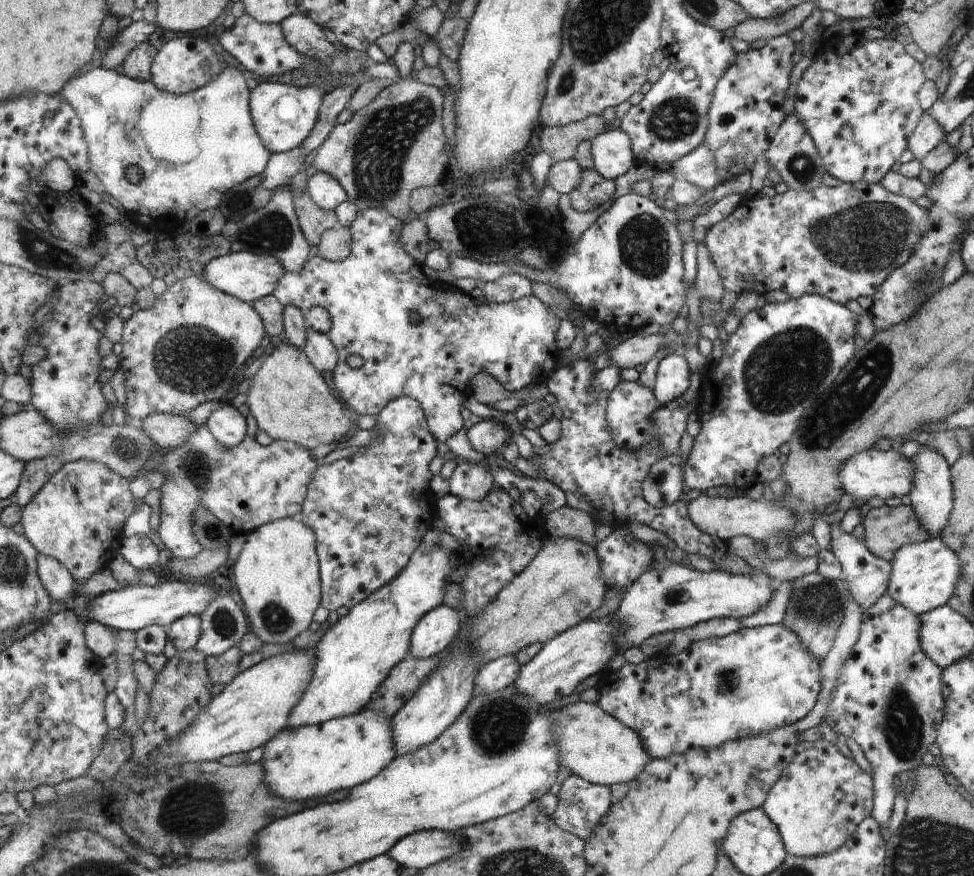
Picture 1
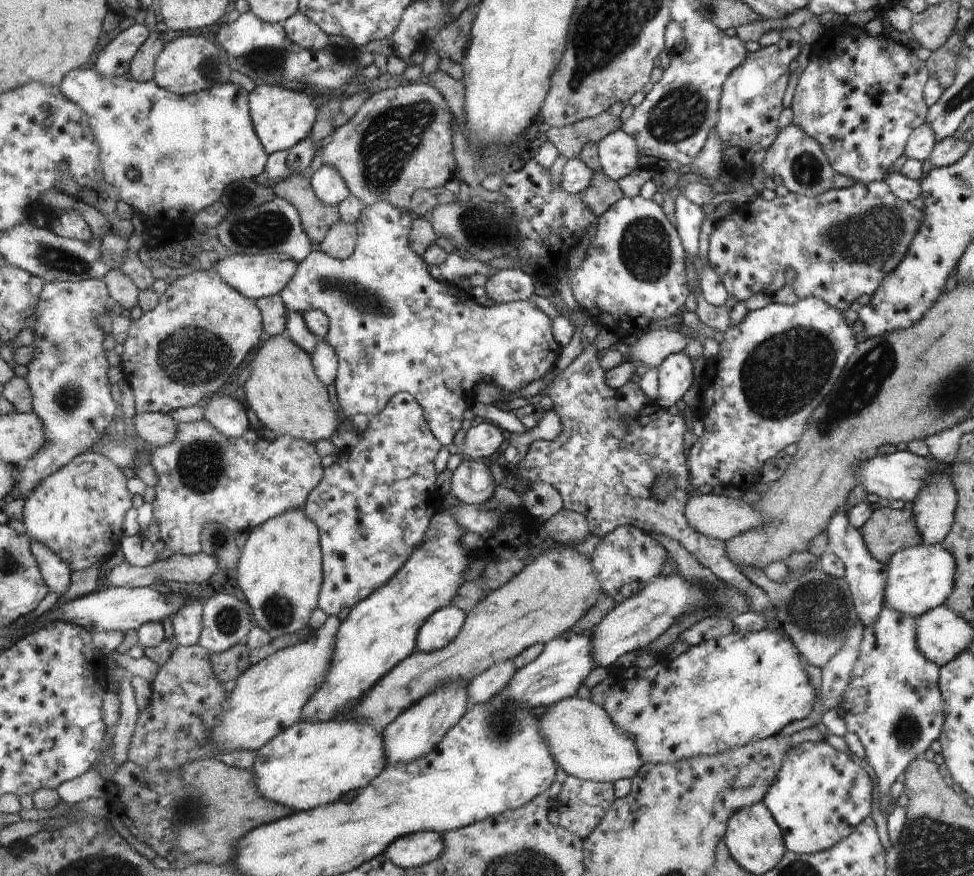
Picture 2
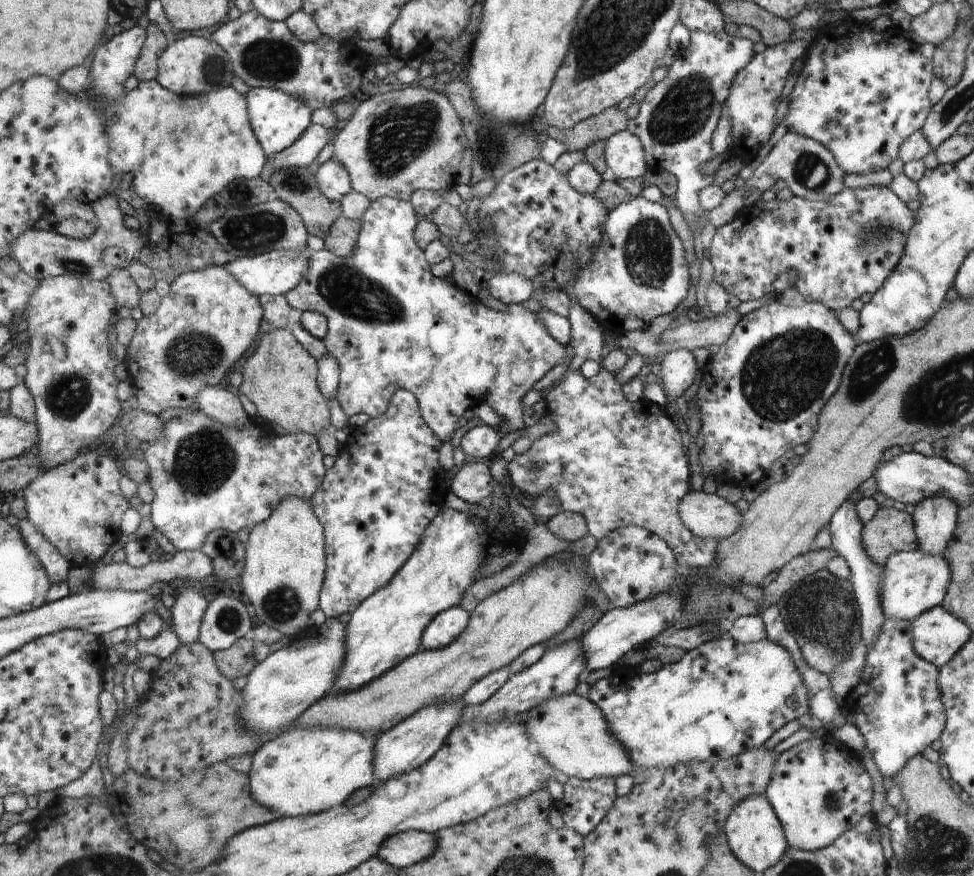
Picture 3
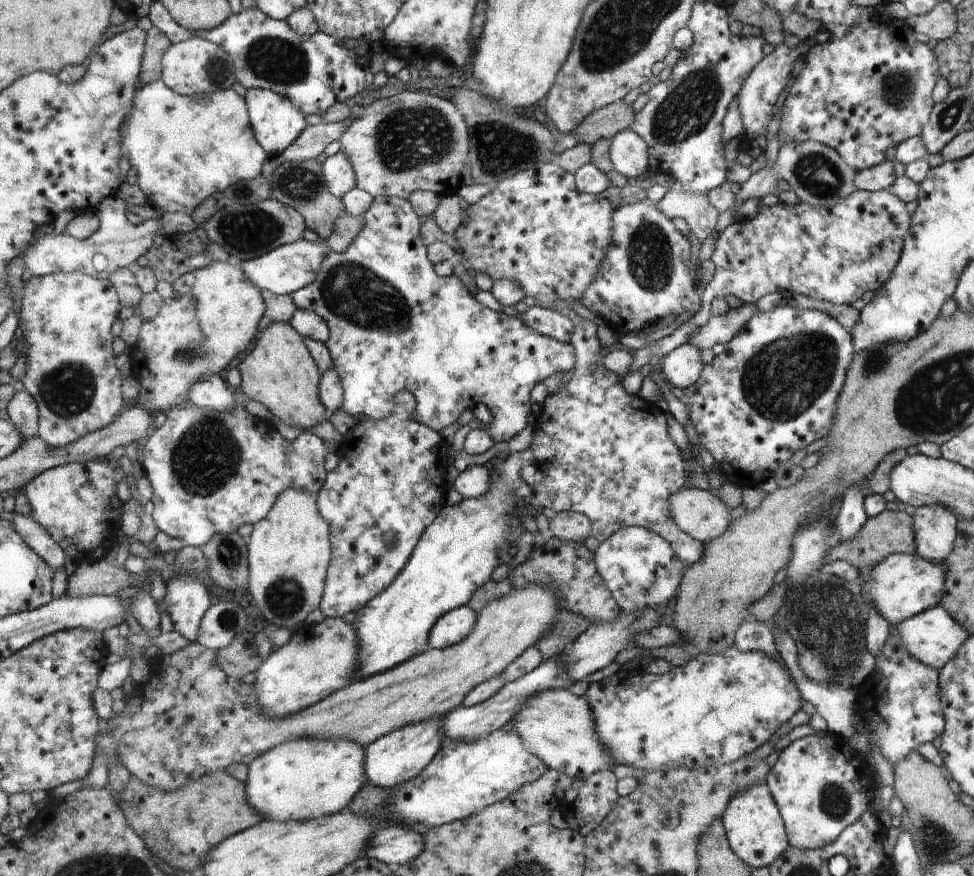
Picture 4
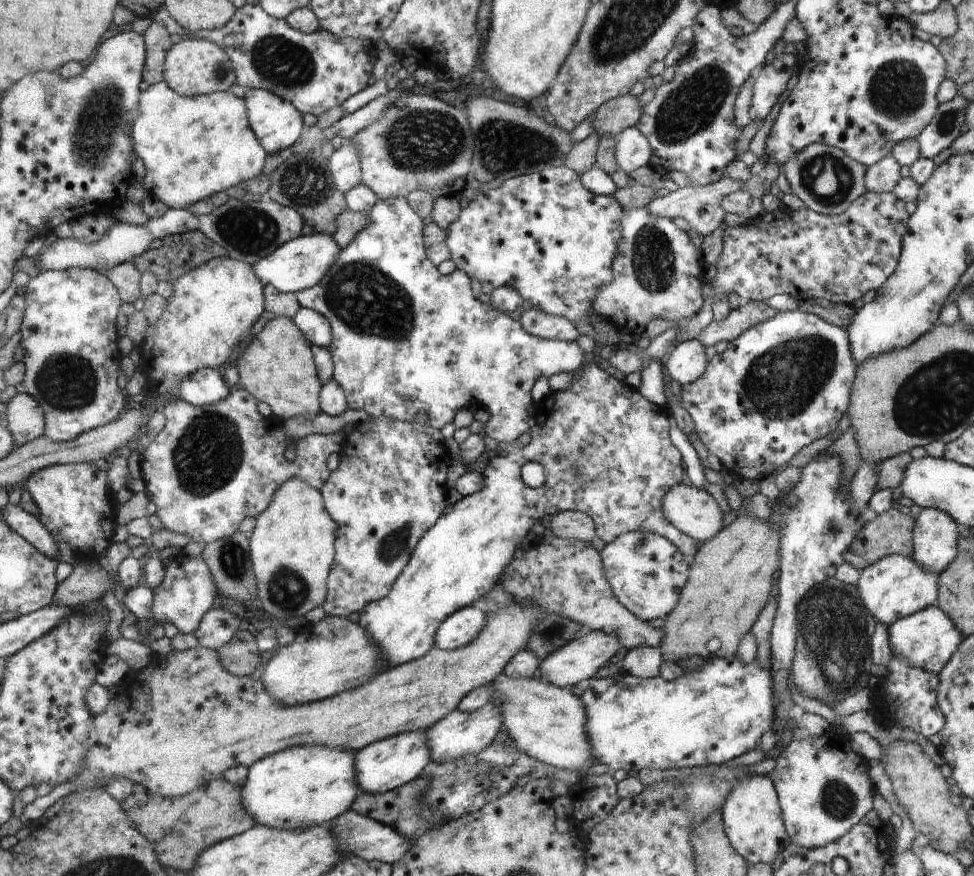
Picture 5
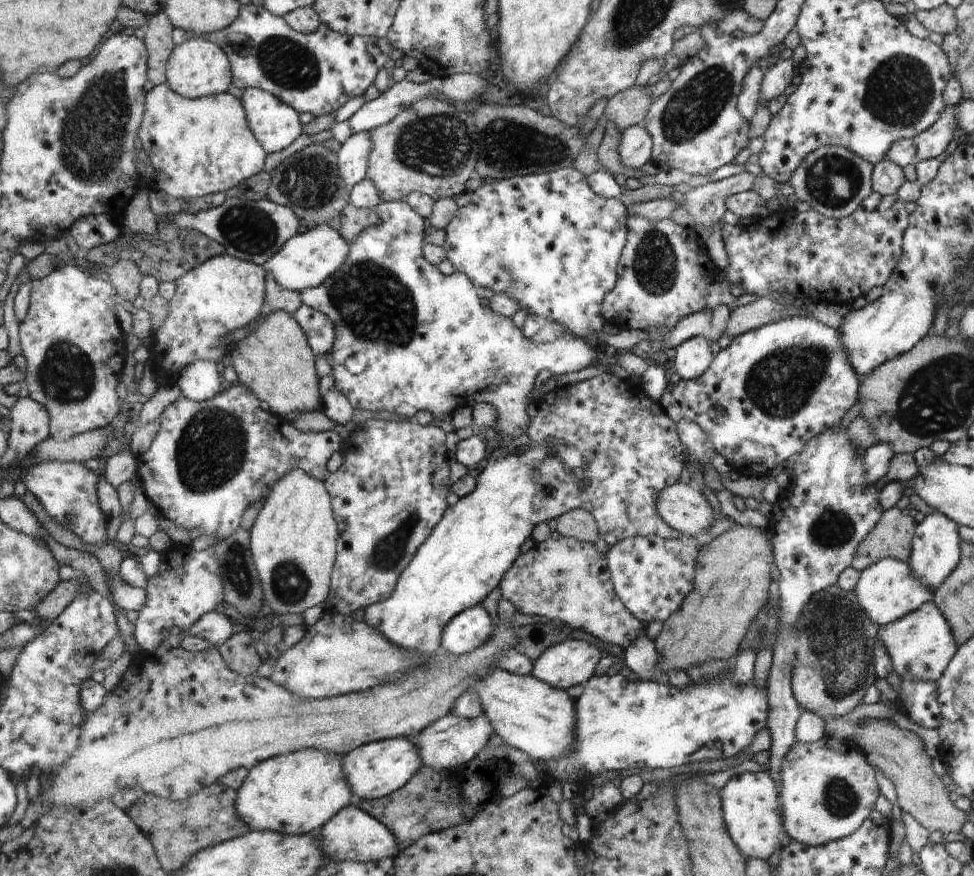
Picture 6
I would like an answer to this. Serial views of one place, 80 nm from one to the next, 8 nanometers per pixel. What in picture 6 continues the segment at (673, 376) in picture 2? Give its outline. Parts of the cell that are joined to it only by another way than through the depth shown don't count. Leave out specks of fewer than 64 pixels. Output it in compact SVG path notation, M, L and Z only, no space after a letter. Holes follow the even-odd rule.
M692 337L679 344L672 360L682 379L697 379L704 375L712 362L711 341L706 337Z

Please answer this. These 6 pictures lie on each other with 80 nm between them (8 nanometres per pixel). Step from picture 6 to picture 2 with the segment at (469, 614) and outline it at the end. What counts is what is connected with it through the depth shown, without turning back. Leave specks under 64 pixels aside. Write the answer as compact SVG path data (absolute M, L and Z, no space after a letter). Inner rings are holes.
M453 604L434 612L420 627L417 634L416 651L429 653L444 649L456 640L464 628L467 614Z

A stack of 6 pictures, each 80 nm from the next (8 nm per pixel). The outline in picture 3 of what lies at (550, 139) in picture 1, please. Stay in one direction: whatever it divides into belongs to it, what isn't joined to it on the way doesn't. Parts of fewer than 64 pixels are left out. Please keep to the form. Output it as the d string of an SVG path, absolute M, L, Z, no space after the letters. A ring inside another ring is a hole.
M610 107L572 128L560 129L549 126L548 134L554 140L563 142L568 151L584 151L593 142L607 141L618 131L626 131L629 120L626 110Z

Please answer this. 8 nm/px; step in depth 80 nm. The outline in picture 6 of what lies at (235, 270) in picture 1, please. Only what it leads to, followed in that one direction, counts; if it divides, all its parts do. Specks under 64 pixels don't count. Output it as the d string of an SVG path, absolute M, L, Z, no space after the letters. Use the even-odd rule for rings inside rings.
M320 225L314 228L308 228L304 233L298 233L287 244L272 257L269 258L262 266L266 270L266 278L272 277L280 286L283 286L288 290L295 290L301 293L304 289L317 287L322 282L328 280L330 276L337 272L342 265L345 264L346 257L349 256L349 250L352 247L349 242L346 242L345 238L339 231L334 230L333 227L328 225Z

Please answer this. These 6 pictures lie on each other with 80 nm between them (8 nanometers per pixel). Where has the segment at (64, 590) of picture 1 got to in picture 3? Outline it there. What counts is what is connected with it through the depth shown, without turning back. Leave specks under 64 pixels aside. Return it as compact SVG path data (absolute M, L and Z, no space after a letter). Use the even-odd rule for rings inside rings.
M29 518L20 520L19 524L30 550L41 559L49 577L54 582L66 580L72 567L67 558L30 522Z

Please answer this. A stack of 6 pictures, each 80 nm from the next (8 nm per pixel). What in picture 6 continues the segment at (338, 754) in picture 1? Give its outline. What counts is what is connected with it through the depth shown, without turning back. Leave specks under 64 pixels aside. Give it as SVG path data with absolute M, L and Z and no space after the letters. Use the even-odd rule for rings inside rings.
M302 749L262 761L249 770L237 790L238 816L254 831L303 835L328 824L340 810L354 802L341 756L328 751Z

